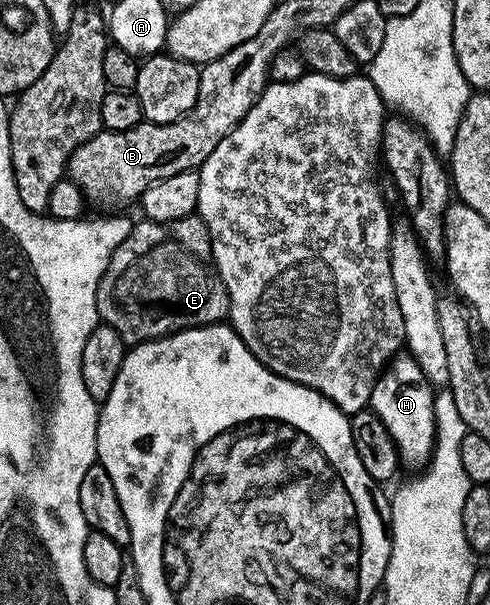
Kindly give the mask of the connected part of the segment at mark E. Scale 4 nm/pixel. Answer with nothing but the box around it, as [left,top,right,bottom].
[95,214,231,346]

